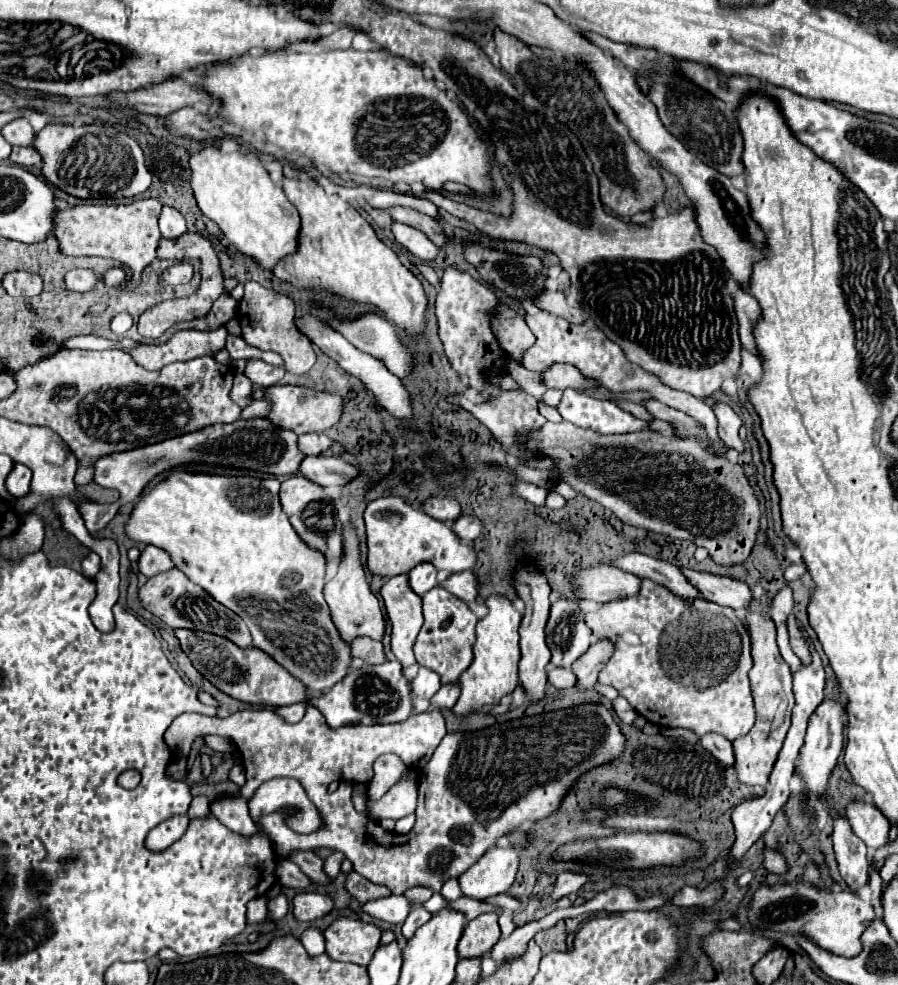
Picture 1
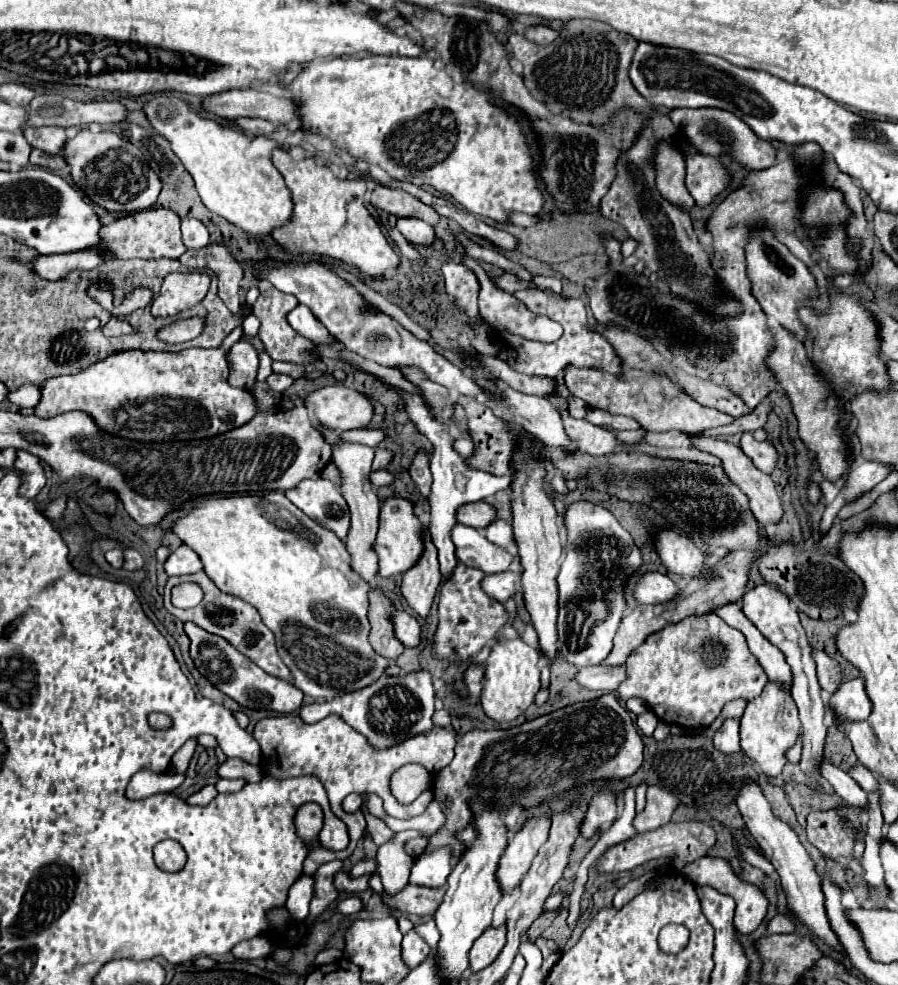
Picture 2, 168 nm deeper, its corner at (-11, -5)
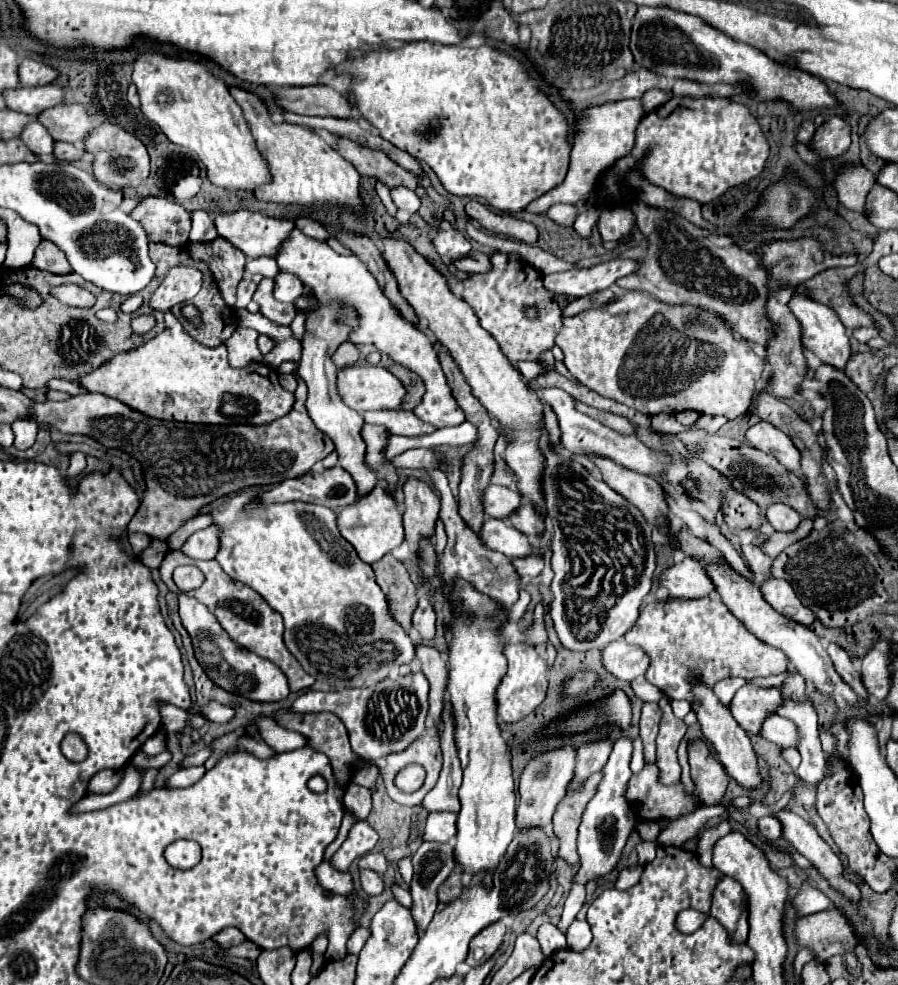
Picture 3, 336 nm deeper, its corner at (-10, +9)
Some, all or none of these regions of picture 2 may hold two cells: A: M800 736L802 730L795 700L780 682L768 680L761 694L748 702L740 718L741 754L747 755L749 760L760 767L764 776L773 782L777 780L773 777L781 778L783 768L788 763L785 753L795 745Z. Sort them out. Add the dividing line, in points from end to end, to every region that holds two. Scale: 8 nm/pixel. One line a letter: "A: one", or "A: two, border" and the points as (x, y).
A: one

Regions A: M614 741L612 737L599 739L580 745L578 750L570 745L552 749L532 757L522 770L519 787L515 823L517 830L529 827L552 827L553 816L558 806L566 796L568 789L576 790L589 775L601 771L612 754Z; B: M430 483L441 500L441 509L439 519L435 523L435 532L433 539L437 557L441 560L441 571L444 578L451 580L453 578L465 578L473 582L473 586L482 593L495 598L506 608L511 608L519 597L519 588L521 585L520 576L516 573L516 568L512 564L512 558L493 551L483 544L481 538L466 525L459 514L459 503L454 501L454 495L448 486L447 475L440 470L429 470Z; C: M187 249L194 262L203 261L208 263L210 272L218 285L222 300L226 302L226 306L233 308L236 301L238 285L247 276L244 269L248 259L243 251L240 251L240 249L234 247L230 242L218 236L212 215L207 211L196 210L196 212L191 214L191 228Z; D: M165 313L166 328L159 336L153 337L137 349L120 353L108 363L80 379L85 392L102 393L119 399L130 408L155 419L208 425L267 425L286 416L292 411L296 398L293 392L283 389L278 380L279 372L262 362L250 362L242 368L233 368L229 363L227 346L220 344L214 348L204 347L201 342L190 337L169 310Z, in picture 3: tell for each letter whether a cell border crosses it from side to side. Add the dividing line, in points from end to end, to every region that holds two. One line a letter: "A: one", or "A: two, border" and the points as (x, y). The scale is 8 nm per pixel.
A: two, border (577, 751), (574, 774), (568, 784), (569, 788)
B: two, border (439, 518), (446, 536), (445, 546), (440, 558)
C: two, border (219, 236), (208, 243), (189, 242)
D: one

